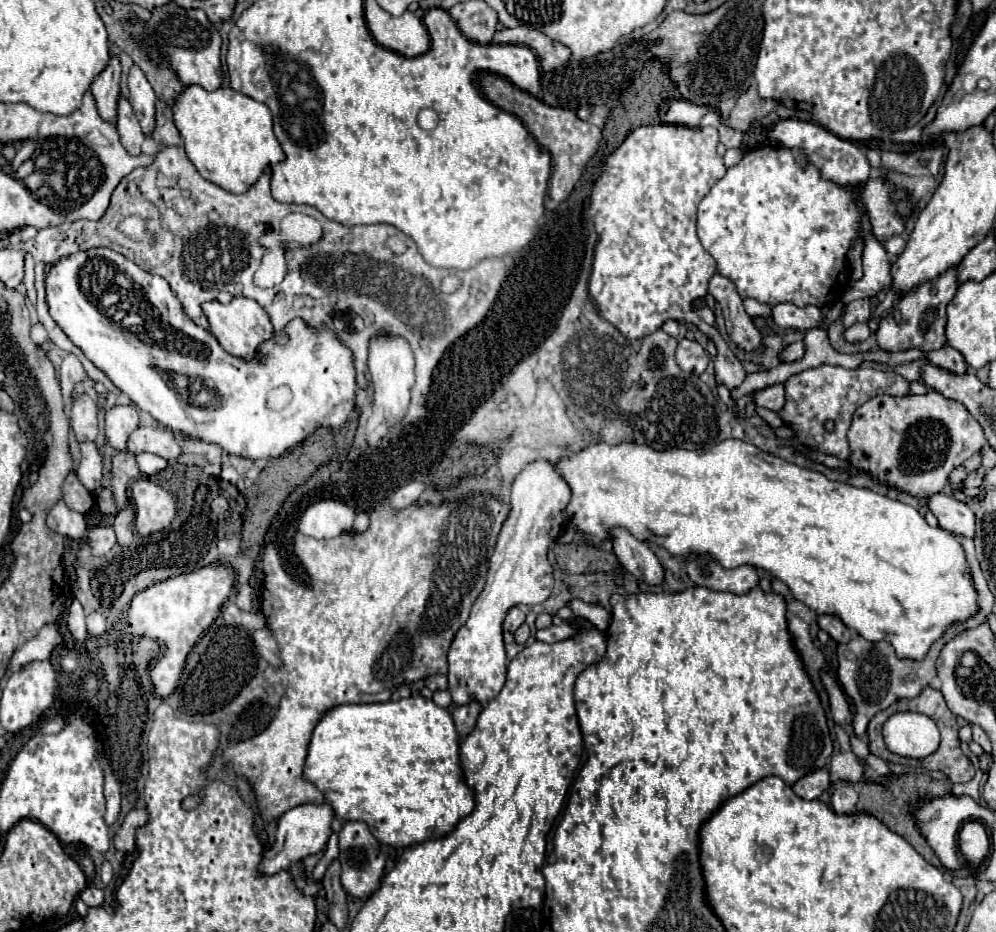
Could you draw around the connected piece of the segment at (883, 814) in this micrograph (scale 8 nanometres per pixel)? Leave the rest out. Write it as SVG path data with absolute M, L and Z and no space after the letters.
M889 774L883 778L883 782L859 782L859 784L851 784L851 786L857 786L857 794L859 794L857 812L871 812L879 822L883 822L887 828L891 828L899 836L903 836L927 862L931 862L937 868L943 868L939 858L929 848L929 844L925 842L923 834L917 830L917 826L913 824L913 818L911 818L911 810L919 798L943 796L949 792L949 788L941 780L933 780L927 774L903 774L903 776Z

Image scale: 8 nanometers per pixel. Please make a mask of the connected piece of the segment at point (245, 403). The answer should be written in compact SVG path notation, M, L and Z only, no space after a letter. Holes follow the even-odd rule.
M91 248L55 262L45 278L45 286L51 318L121 392L163 426L205 442L215 442L229 454L249 460L287 456L317 428L343 428L355 408L357 372L351 350L335 336L335 332L323 326L309 328L307 322L295 318L285 328L287 344L279 344L273 336L259 346L257 358L243 360L231 356L209 330L195 326L185 316L177 296L161 276L145 272L135 262L109 248ZM117 308L125 314L141 316L143 324L123 328L121 322L113 322L111 316ZM181 376L187 384L177 384Z

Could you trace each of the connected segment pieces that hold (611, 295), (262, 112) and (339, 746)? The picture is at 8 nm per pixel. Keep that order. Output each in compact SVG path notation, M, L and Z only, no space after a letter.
M653 124L635 128L625 142L607 158L607 166L601 178L595 182L587 216L593 220L599 242L595 246L593 272L589 278L589 294L593 296L599 314L609 320L613 326L621 330L627 338L643 338L663 326L665 320L687 320L699 326L705 336L713 338L717 344L715 356L715 378L719 384L725 384L729 390L741 386L745 380L745 368L737 360L737 356L729 350L729 346L721 340L719 332L713 326L707 326L695 312L693 300L703 298L707 294L707 284L715 274L713 256L701 246L695 220L697 220L697 204L701 198L717 184L727 168L723 158L717 154L719 132L713 126L707 128L687 128L673 124Z
M187 86L173 106L173 118L197 172L227 192L247 192L269 166L285 160L285 152L273 134L271 110L233 88L207 92L201 86Z
M409 696L397 702L339 704L327 710L311 734L303 780L315 784L323 792L341 820L365 822L379 842L395 848L413 846L429 838L441 838L463 816L471 814L475 806L473 790L463 784L459 738L453 718L449 710L439 708L433 700L423 696Z

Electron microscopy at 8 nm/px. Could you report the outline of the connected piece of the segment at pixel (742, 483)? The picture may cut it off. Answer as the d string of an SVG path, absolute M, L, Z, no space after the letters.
M723 440L723 444L715 444L713 448L707 450L685 450L685 448L669 448L669 450L655 450L647 444L631 444L631 442L623 442L623 444L603 444L597 442L593 446L587 446L571 456L565 456L561 460L555 462L555 470L563 476L563 480L569 484L571 488L571 500L567 504L567 508L563 510L563 514L569 520L569 526L575 528L577 532L581 532L589 542L593 544L601 544L603 540L611 538L611 530L613 528L627 528L637 540L643 542L651 542L657 546L663 546L671 556L687 556L687 554L709 554L713 560L717 560L723 568L737 568L743 564L755 566L755 568L763 568L767 570L773 578L785 582L789 586L789 590L793 592L793 596L807 604L811 610L815 610L817 614L835 614L843 620L845 626L853 628L857 634L861 634L865 640L869 642L879 642L879 640L887 640L889 644L893 644L895 652L899 654L899 658L913 658L913 660L921 660L929 646L941 638L945 626L965 620L969 616L973 616L977 612L977 592L967 576L969 568L967 568L967 560L963 554L961 544L957 542L957 538L943 530L943 528L933 528L925 522L925 518L909 504L903 504L899 500L891 500L883 494L877 494L873 490L865 490L865 488L855 488L851 484L845 482L833 482L829 478L825 478L819 472L795 466L787 460L775 458L767 452L761 452L759 448L755 448L749 442L743 440Z

